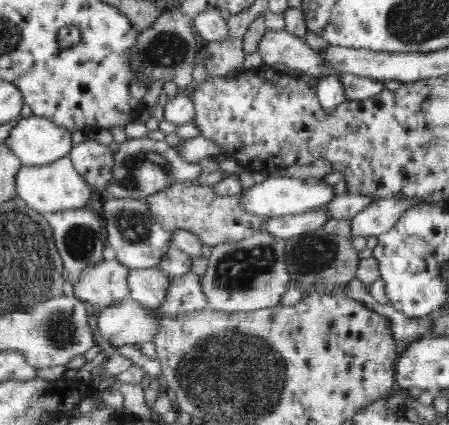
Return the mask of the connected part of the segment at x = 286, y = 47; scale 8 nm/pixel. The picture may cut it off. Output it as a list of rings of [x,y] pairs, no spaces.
[[[267,30],[258,48],[262,62],[267,66],[284,64],[317,80],[324,79],[325,76],[336,76],[339,73],[337,67],[321,55],[321,50],[311,48],[305,38],[294,36],[287,31]]]

